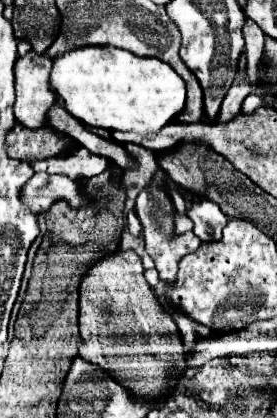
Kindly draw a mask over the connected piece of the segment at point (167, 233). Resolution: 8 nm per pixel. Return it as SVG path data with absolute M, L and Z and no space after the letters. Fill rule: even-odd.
M159 168L151 174L149 184L141 190L141 194L137 196L137 204L135 204L135 212L143 224L143 238L145 238L145 250L147 254L155 260L155 268L159 270L161 280L171 282L177 274L177 262L181 256L193 252L199 248L201 240L193 234L193 232L185 232L185 234L173 234L173 200L165 188L165 172L161 172Z

